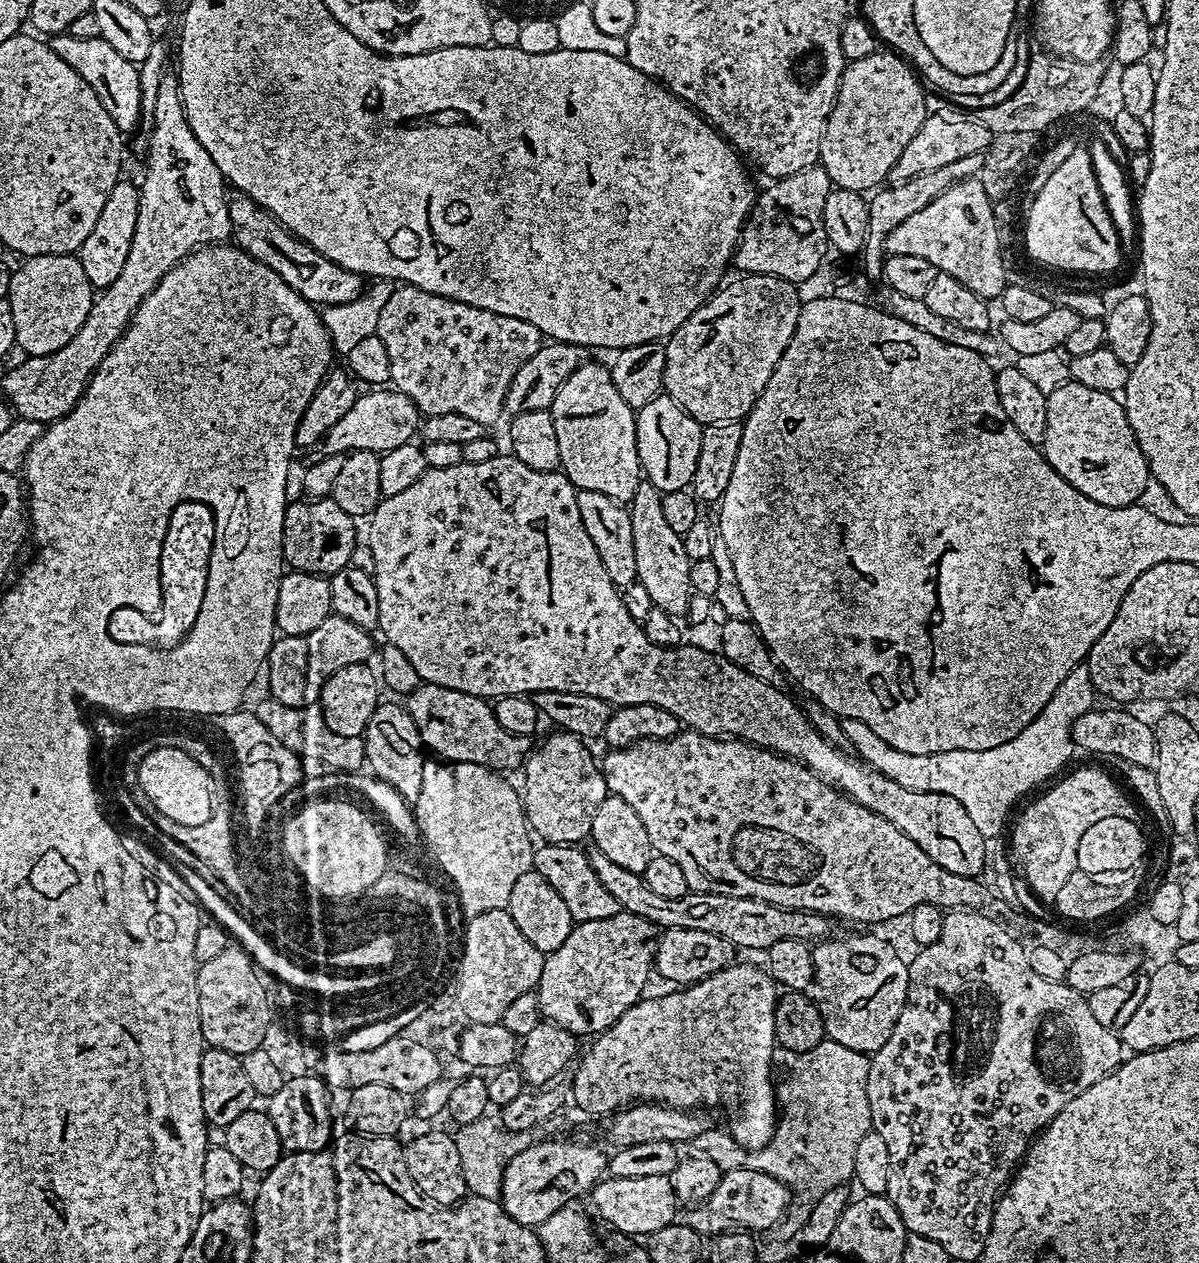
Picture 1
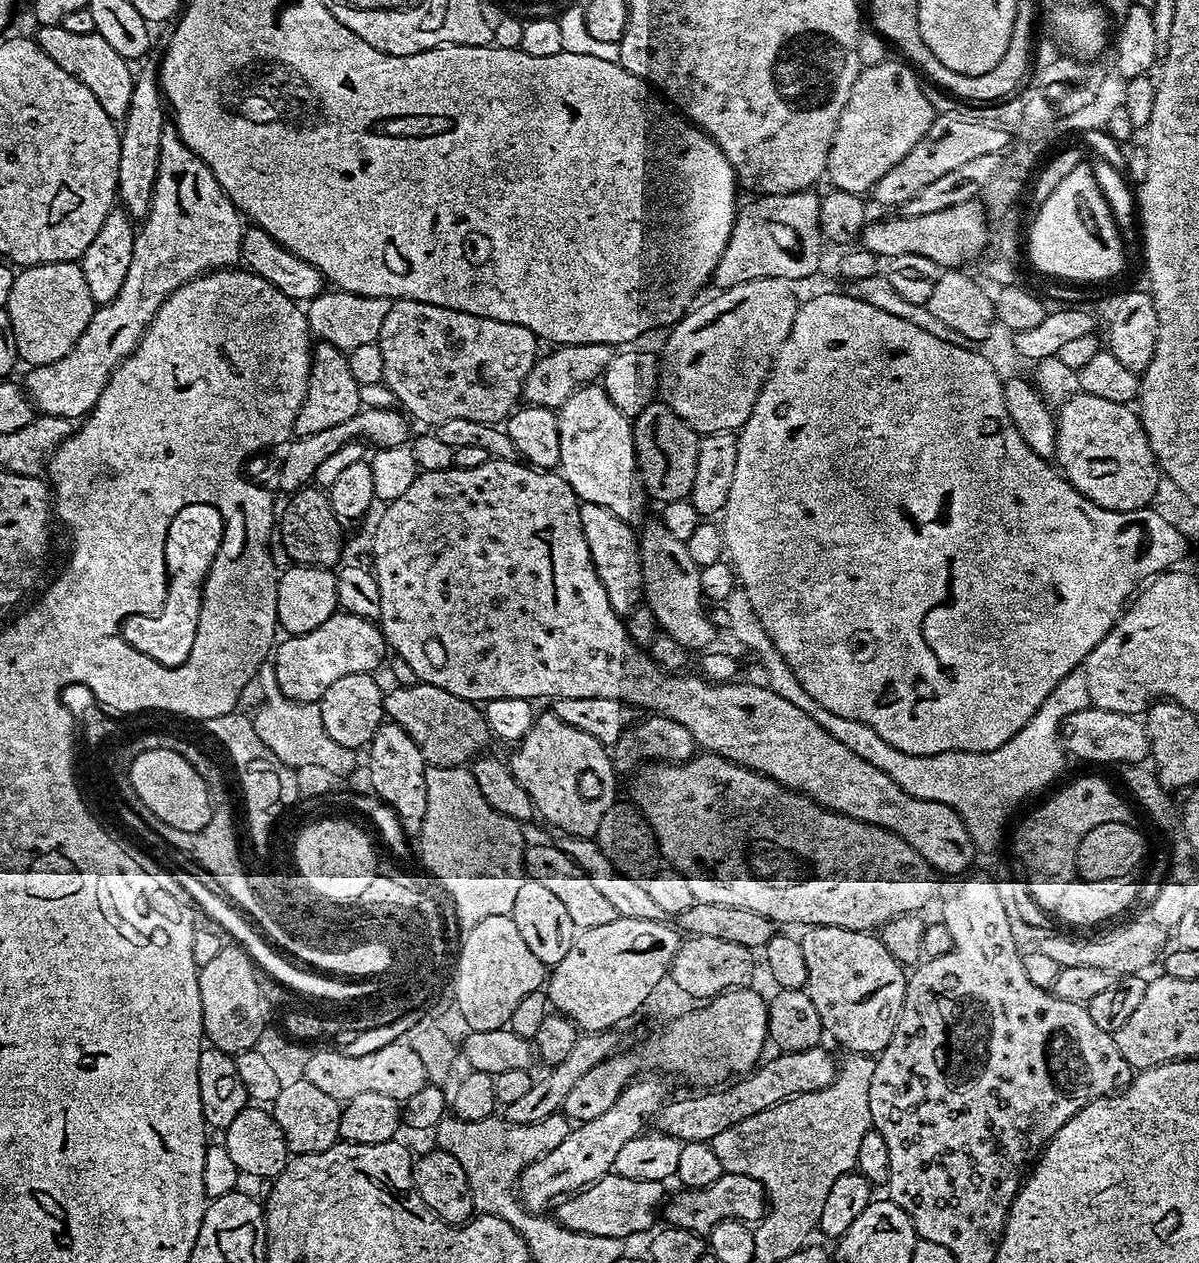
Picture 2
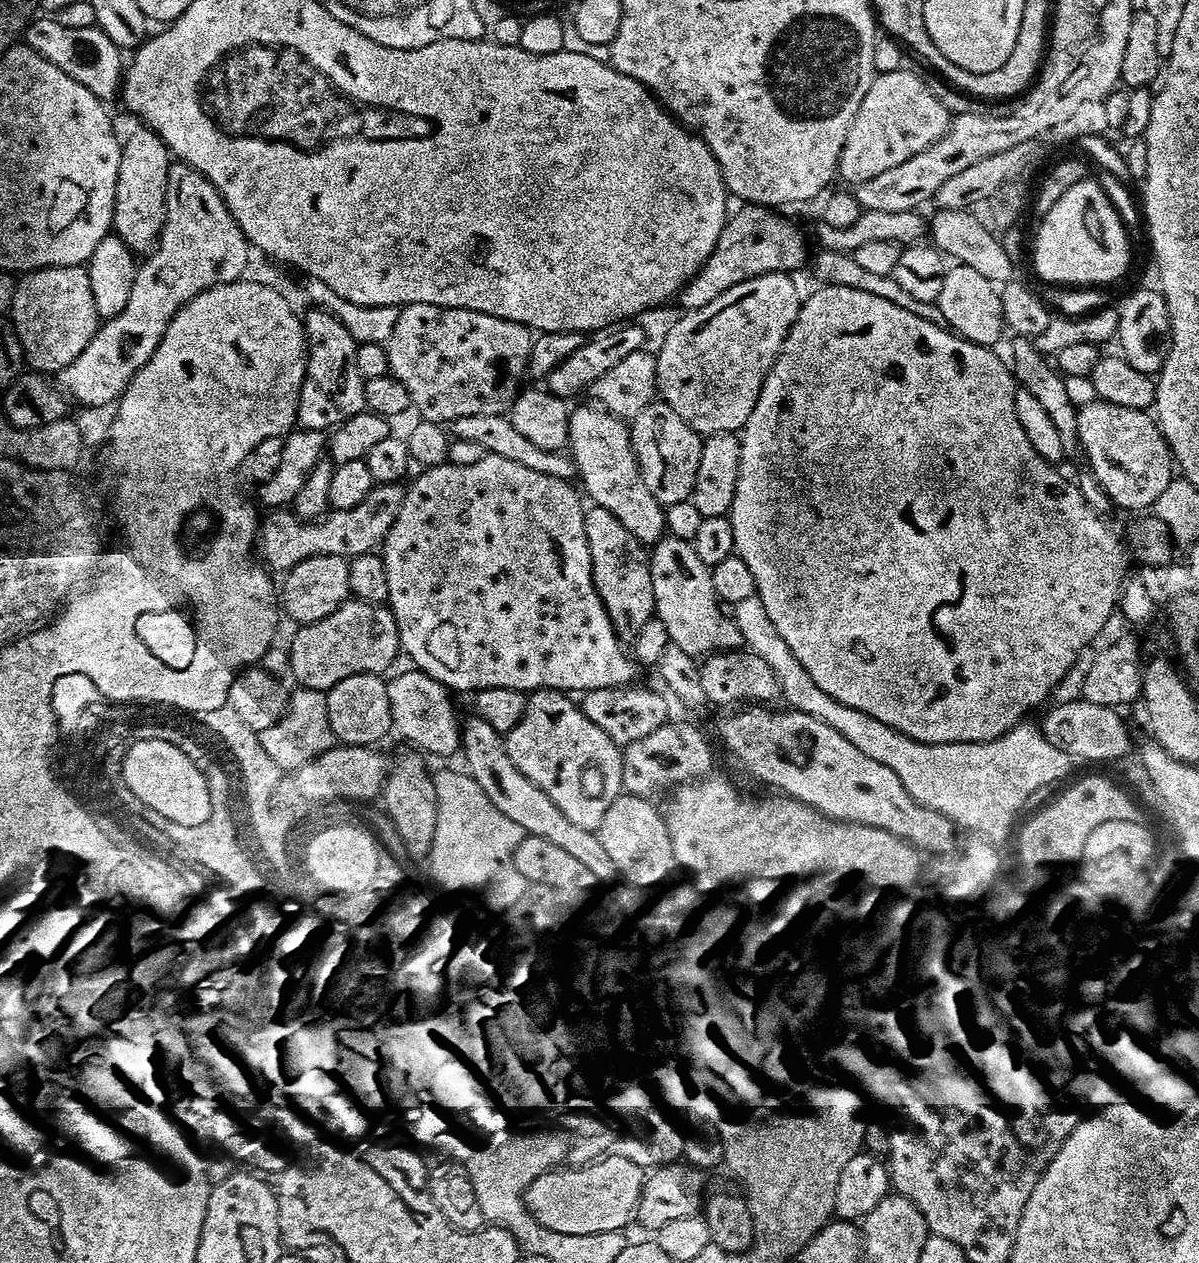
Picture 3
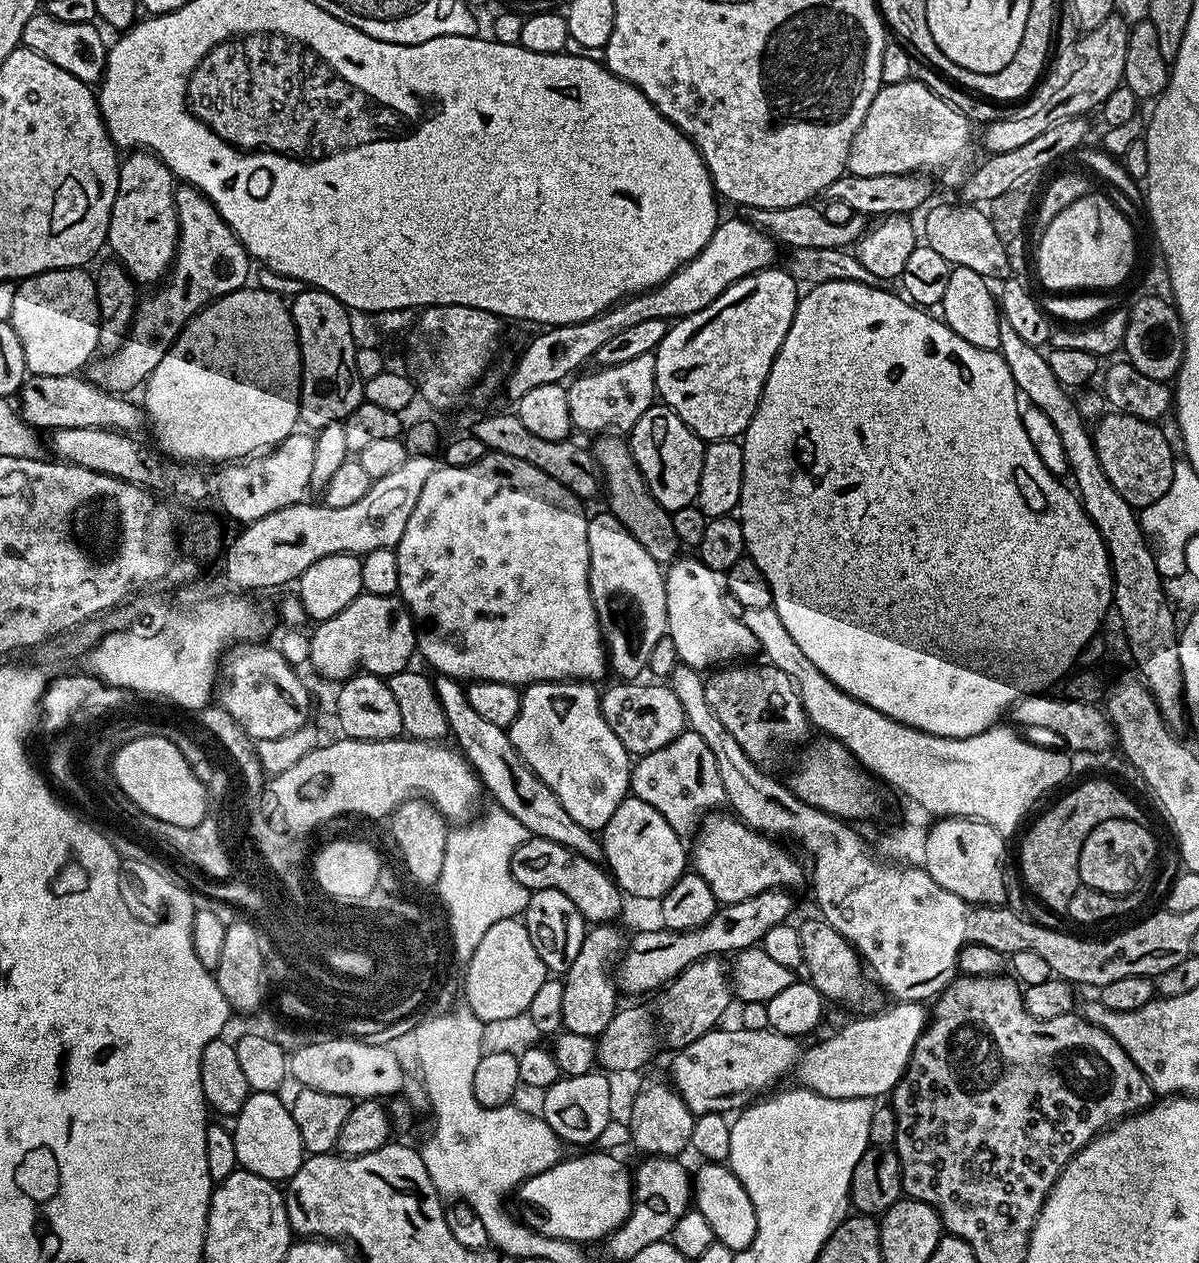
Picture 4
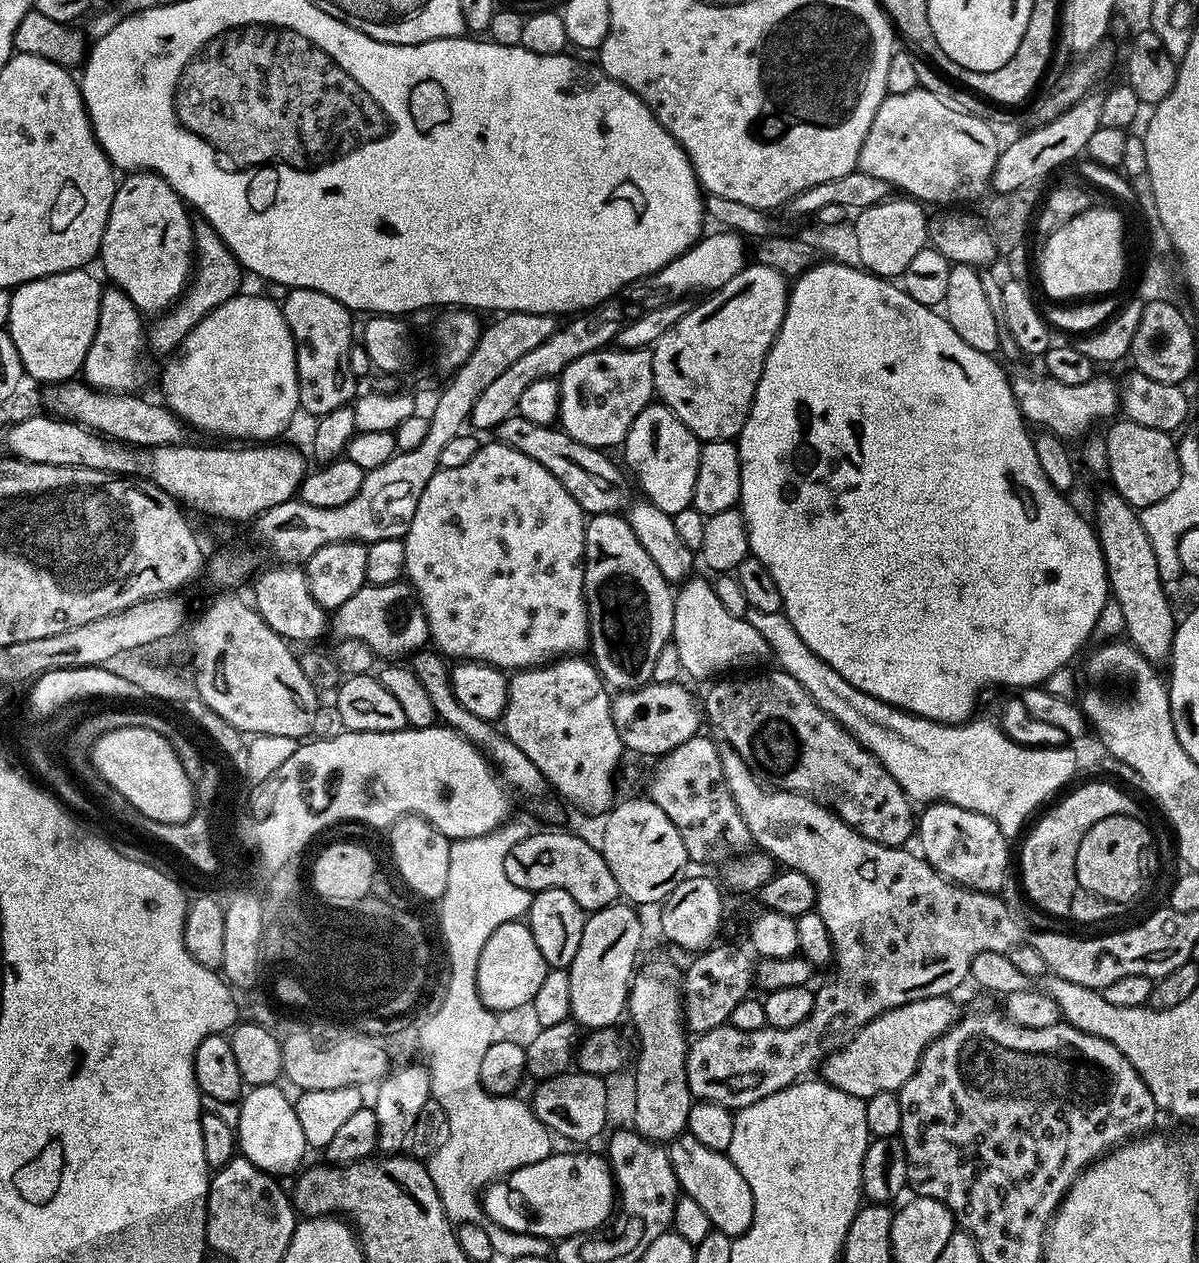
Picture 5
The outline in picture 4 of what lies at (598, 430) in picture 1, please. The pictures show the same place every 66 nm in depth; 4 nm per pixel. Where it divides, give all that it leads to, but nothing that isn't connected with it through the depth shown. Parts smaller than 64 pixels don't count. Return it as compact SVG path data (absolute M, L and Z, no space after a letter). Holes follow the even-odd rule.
M600 434L595 440L596 445L591 445L590 451L596 460L596 467L600 469L603 491L608 491L607 511L618 518L618 522L622 522L622 526L626 526L626 530L638 538L638 542L642 542L650 558L657 560L661 566L671 564L682 548L679 538L674 534L672 513L656 501L654 494L650 494L644 475L632 457L629 441L616 434Z

